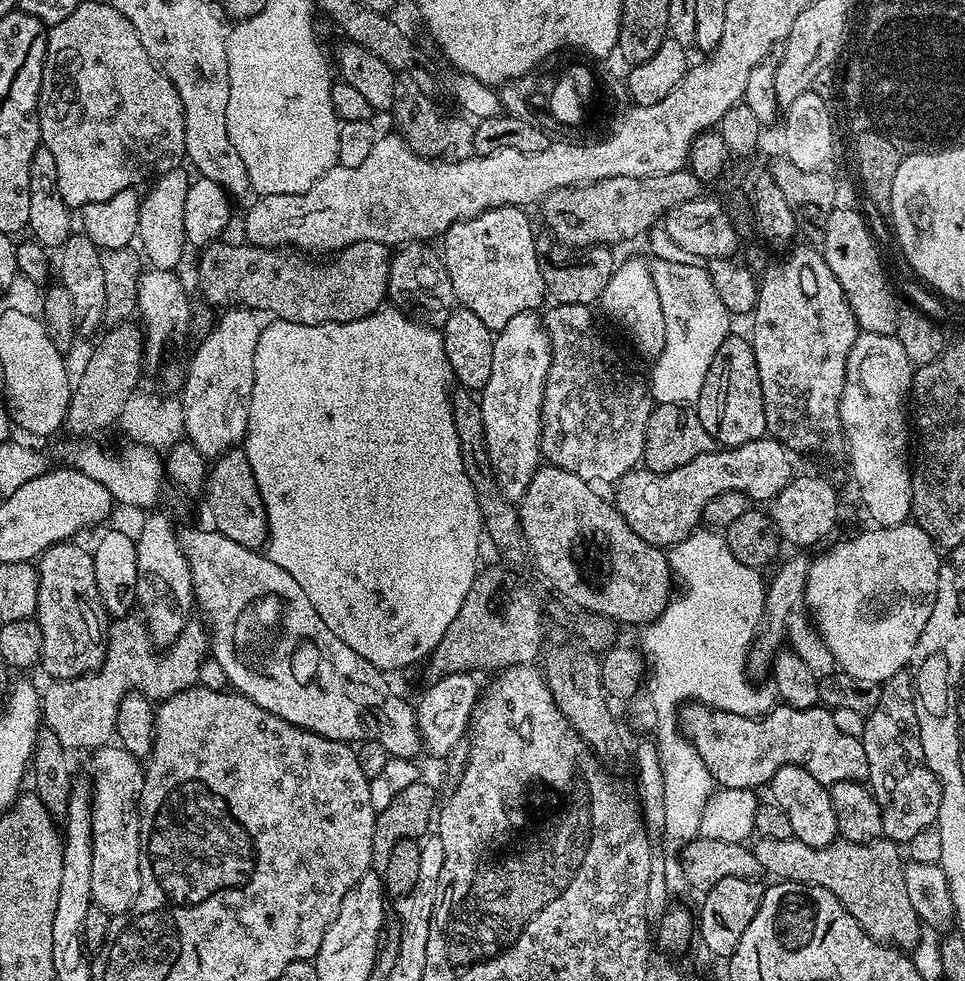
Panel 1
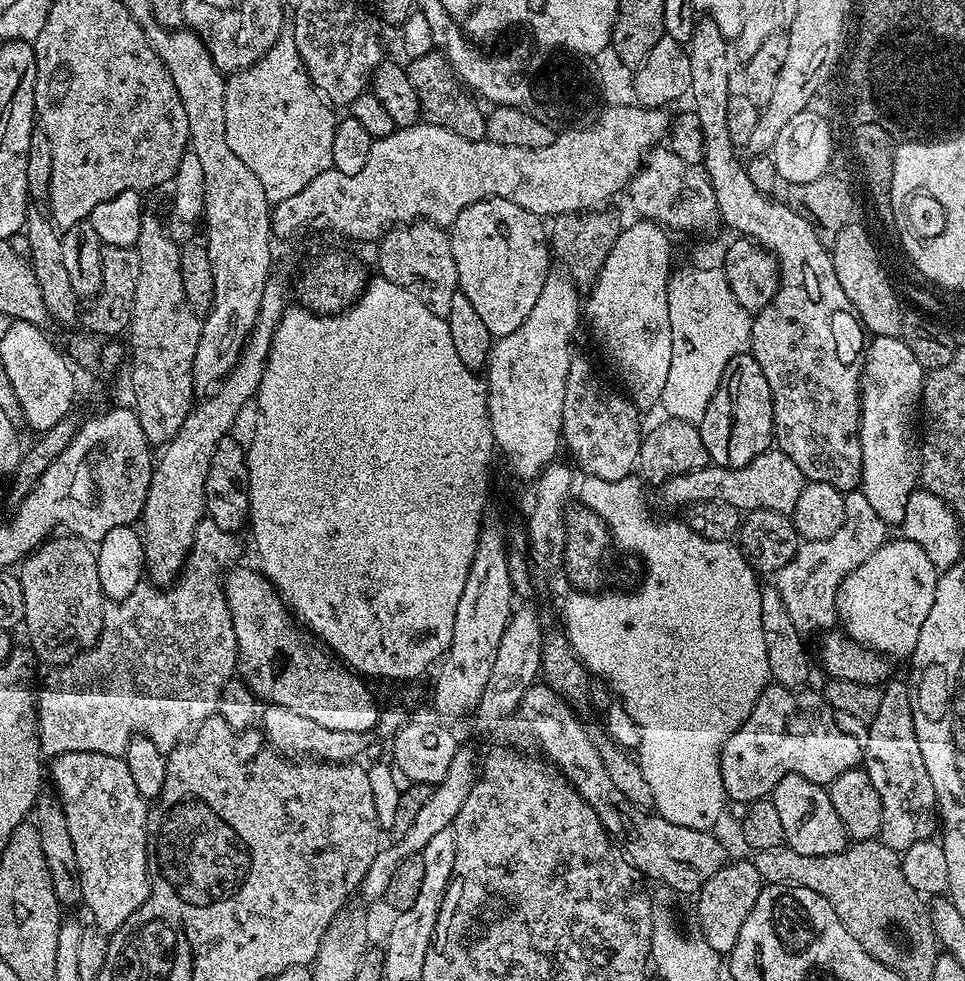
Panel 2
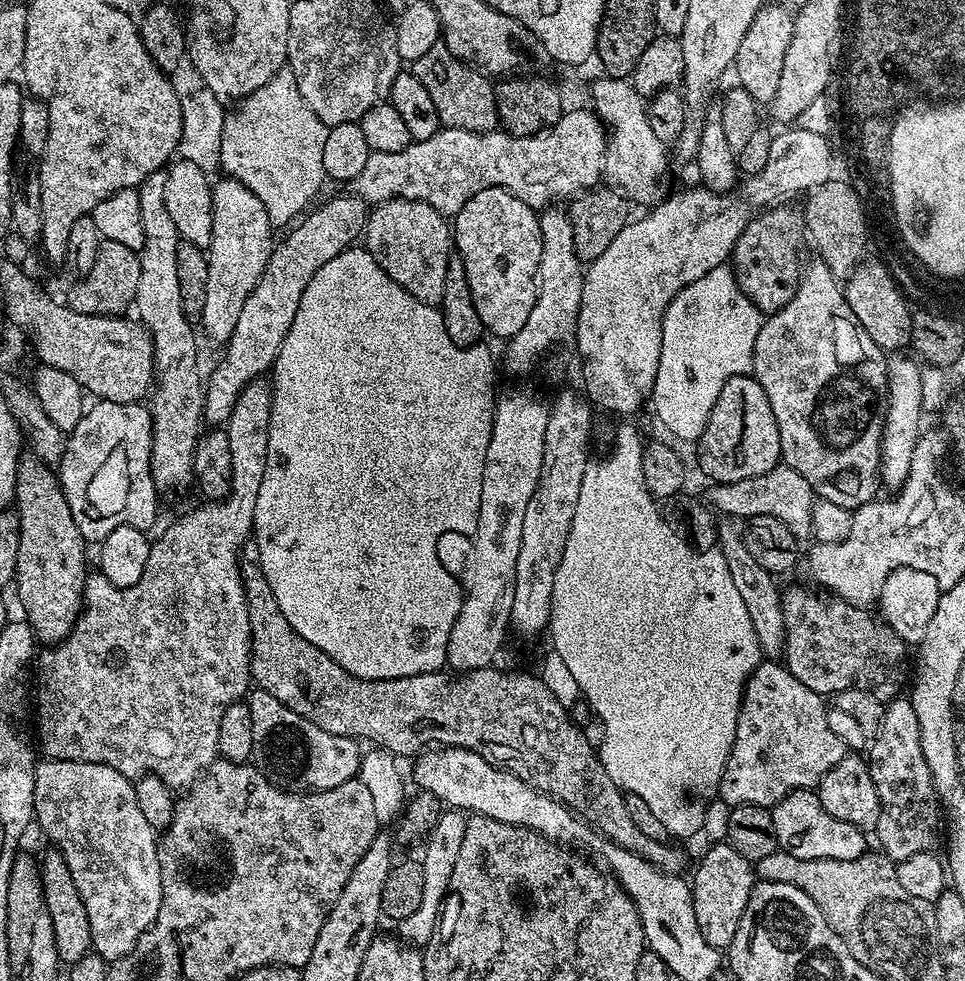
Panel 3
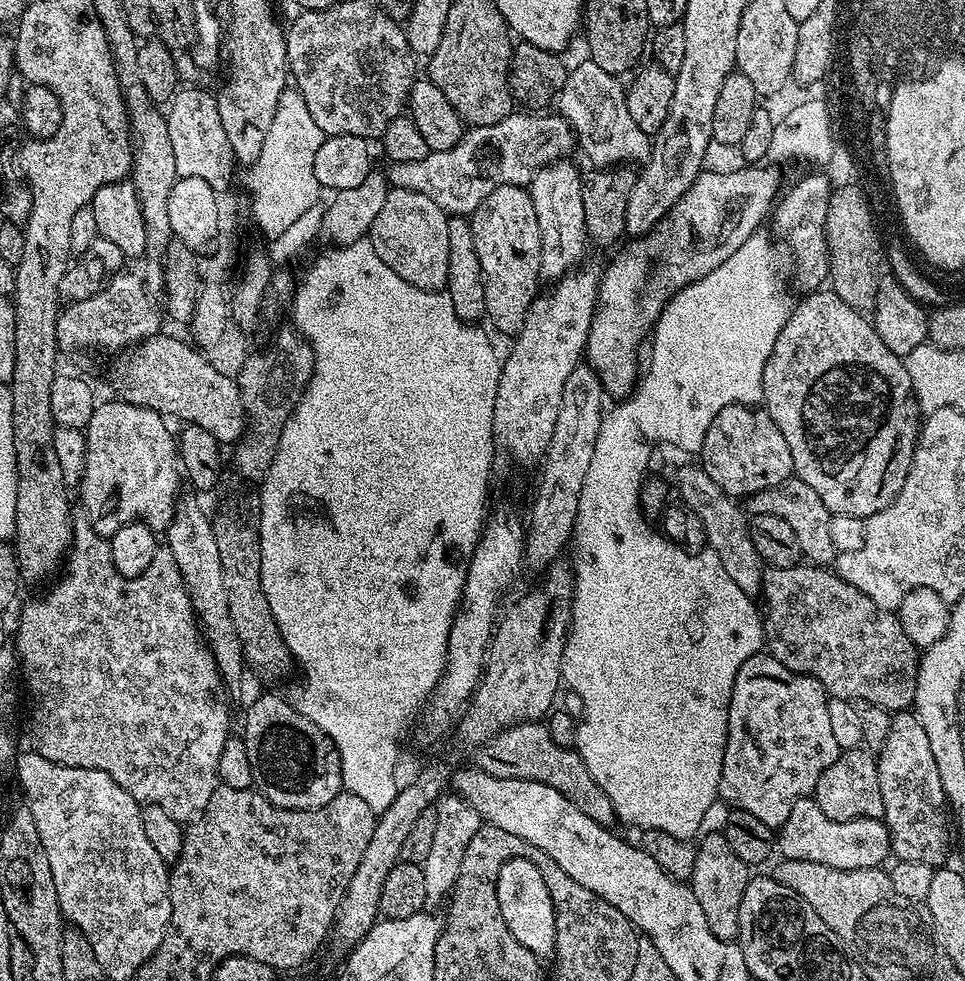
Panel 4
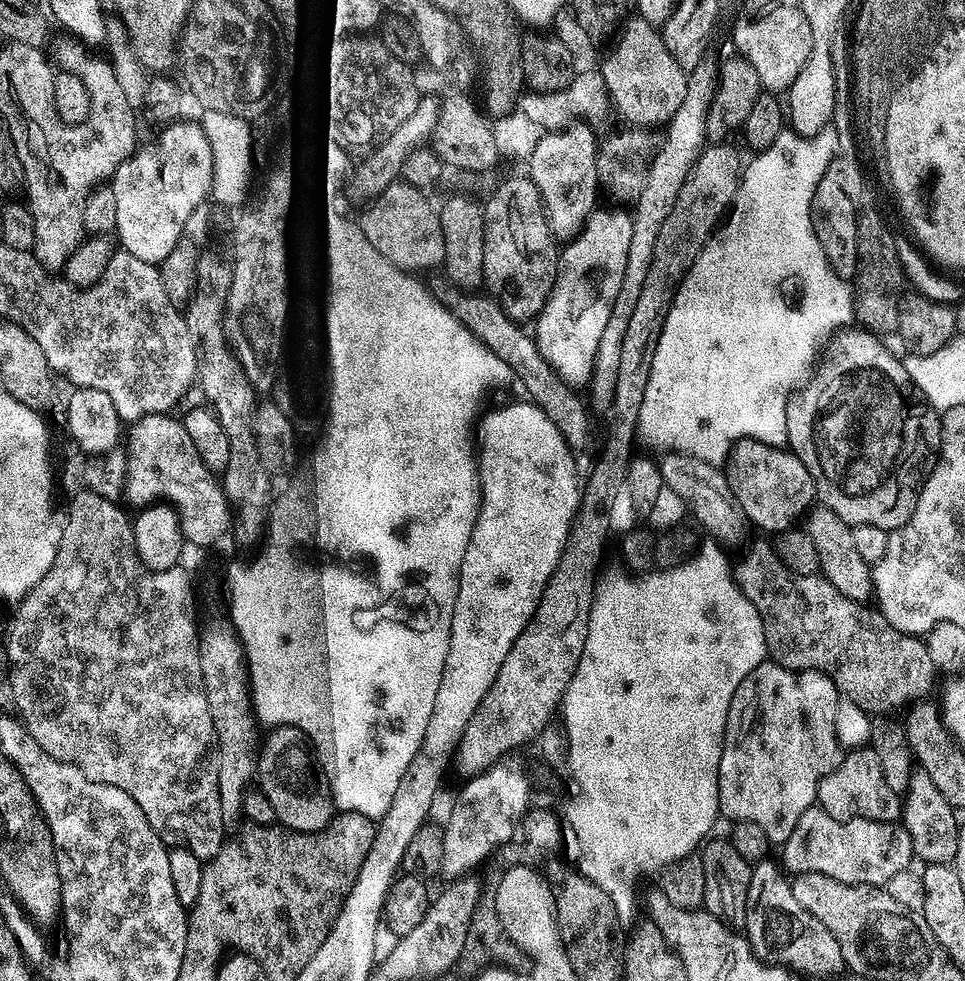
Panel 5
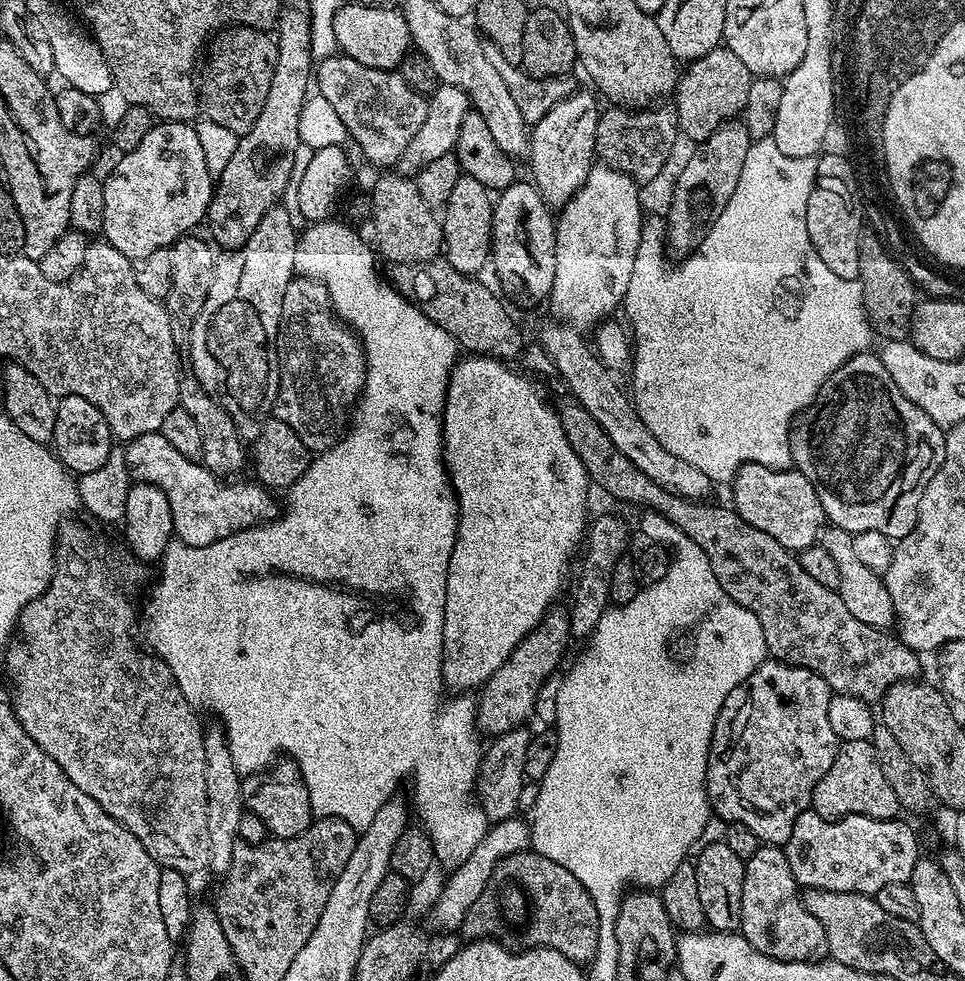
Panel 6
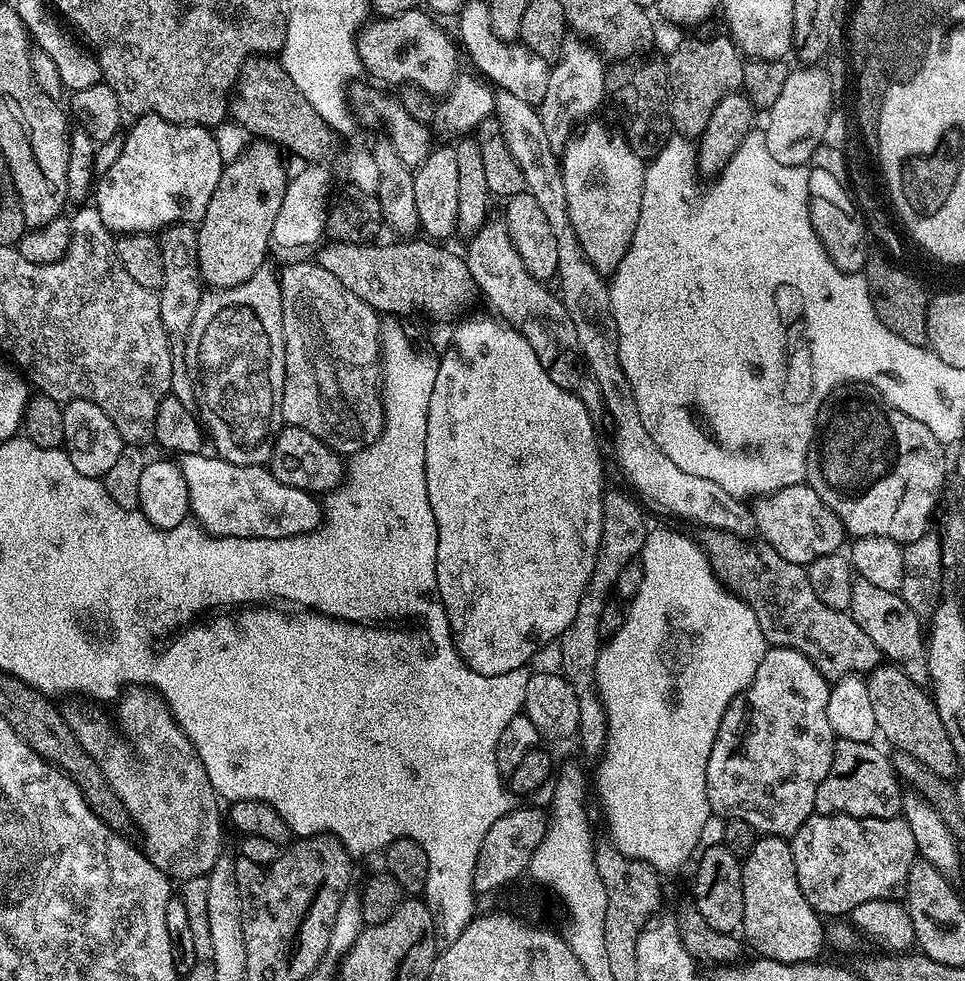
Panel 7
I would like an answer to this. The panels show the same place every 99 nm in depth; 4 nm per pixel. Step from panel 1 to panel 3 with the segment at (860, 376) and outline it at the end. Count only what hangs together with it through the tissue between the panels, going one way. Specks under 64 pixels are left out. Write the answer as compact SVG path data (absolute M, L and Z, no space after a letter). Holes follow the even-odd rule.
M908 354L888 356L888 403L884 409L884 433L880 443L880 483L891 490L899 490L910 474L910 458L914 458L914 446L922 431L920 415L926 412L921 367L916 366L917 361L911 355L904 355Z

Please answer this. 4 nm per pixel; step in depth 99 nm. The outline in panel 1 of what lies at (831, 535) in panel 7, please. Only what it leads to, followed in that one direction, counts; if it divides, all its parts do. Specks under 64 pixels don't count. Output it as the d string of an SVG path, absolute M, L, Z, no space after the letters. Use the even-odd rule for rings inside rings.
M730 334L718 346L718 354L706 370L706 382L702 382L702 394L695 405L702 426L712 435L720 448L737 448L746 442L761 439L767 433L766 410L762 402L762 382L758 378L758 362L754 362L751 339L744 340Z

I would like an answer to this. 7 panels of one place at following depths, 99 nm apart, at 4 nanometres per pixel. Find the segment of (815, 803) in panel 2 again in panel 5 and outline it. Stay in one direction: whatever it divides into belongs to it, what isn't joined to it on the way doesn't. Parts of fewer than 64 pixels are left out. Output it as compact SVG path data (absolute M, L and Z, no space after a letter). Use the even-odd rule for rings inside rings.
M813 806L804 811L798 818L794 830L782 846L784 862L782 868L785 873L818 872L832 878L838 878L840 882L847 884L875 884L887 885L898 870L909 867L913 863L912 843L910 834L904 829L903 823L877 822L876 820L835 820L830 818L819 806Z

